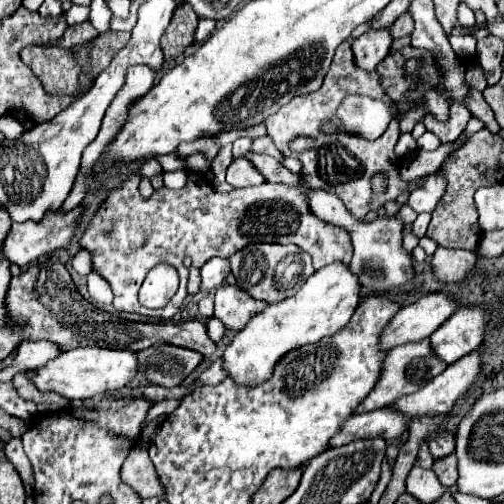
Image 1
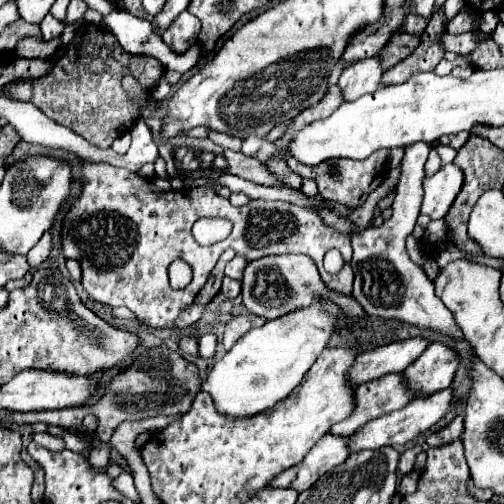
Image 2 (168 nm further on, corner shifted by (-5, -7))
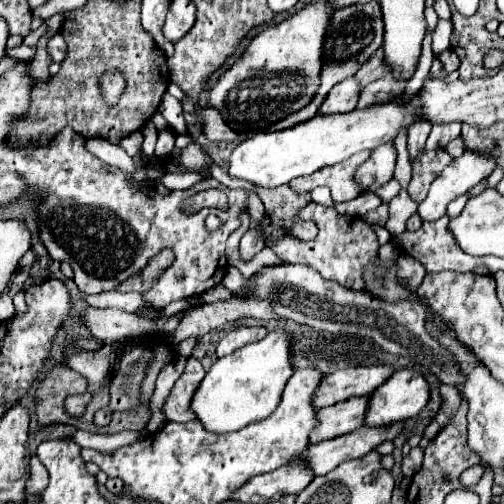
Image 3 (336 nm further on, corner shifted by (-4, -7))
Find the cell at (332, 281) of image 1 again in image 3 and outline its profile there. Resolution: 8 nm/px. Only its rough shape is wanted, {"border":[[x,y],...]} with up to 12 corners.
{"border":[[269,332],[211,366],[191,400],[209,432],[277,408],[291,336]]}

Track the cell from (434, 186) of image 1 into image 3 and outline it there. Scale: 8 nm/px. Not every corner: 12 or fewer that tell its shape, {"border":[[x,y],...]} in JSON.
{"border":[[467,150],[431,184],[419,204],[437,220],[447,204],[495,170],[495,158]]}

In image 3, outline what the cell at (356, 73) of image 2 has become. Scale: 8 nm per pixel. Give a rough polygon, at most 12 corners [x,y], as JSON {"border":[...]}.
{"border":[[347,78],[331,88],[317,114],[343,114],[357,106],[359,84]]}

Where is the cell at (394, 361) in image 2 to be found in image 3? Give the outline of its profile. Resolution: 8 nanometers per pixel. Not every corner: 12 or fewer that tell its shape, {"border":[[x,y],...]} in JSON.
{"border":[[391,366],[347,368],[323,376],[311,404],[369,396]]}

